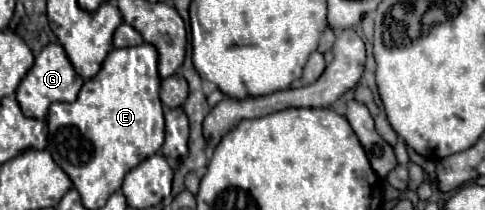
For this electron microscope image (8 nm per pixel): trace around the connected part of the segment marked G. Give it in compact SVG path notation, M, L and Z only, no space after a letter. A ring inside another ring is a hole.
M48 44L36 56L34 66L28 70L28 74L22 78L22 82L16 90L16 100L18 100L18 104L26 116L44 120L52 102L74 102L82 84L84 84L84 80L76 74L64 48L60 44Z

